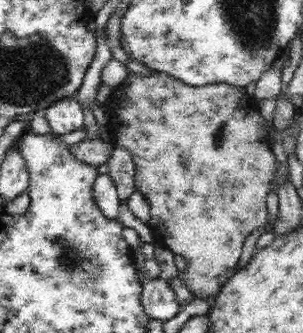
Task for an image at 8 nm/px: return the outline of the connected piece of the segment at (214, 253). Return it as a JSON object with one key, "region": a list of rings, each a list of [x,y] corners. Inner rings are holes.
{"region":[[[161,72],[149,77],[134,74],[114,90],[116,97],[112,99],[112,107],[109,108],[111,114],[120,120],[120,127],[115,131],[115,143],[132,151],[136,164],[135,191],[142,194],[150,204],[151,228],[155,240],[161,241],[175,254],[185,257],[187,266],[180,272],[179,279],[194,297],[209,304],[218,299],[222,288],[233,276],[231,270],[236,269],[246,241],[242,235],[250,235],[256,227],[268,223],[266,193],[279,167],[271,150],[271,138],[262,130],[264,117],[259,111],[240,107],[239,102],[246,97],[243,94],[246,94],[244,88],[229,84],[190,86]],[[202,197],[206,197],[208,203],[208,211],[204,213]]]}

